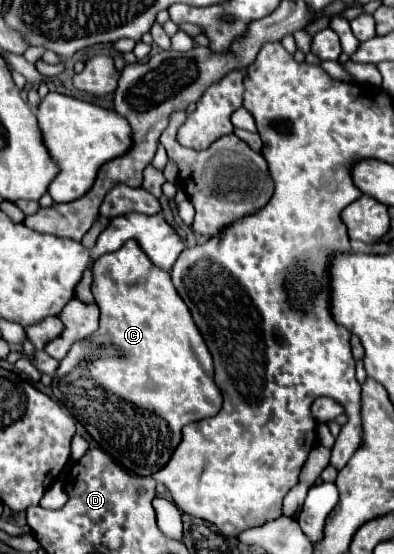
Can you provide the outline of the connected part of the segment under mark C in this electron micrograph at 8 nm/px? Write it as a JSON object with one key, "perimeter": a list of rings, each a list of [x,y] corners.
{"perimeter":[[[126,241],[122,249],[102,255],[94,261],[92,271],[92,295],[100,307],[100,327],[94,335],[76,341],[60,361],[52,379],[52,397],[66,405],[74,419],[80,421],[120,465],[136,475],[152,475],[168,463],[180,443],[180,429],[184,425],[220,411],[222,395],[214,383],[212,357],[186,303],[172,285],[170,273],[150,263],[138,241]]]}

